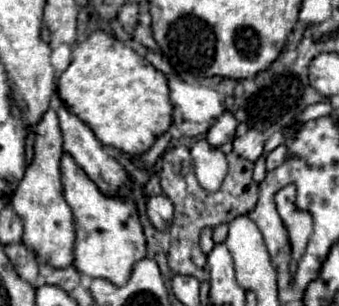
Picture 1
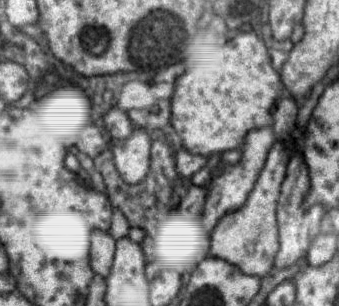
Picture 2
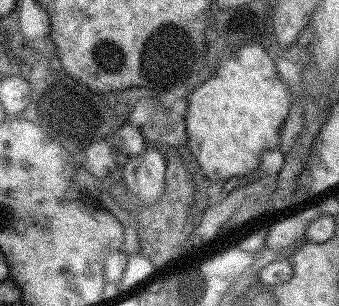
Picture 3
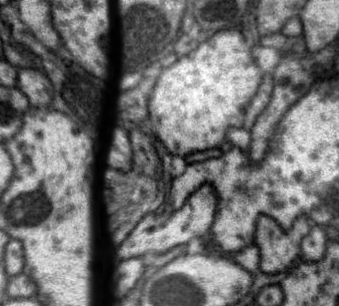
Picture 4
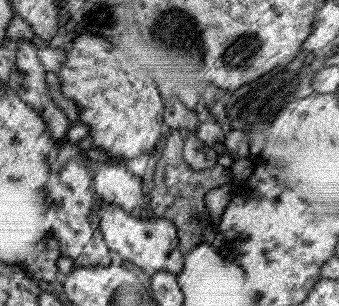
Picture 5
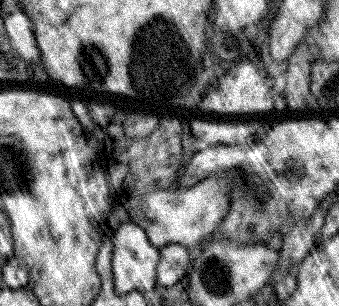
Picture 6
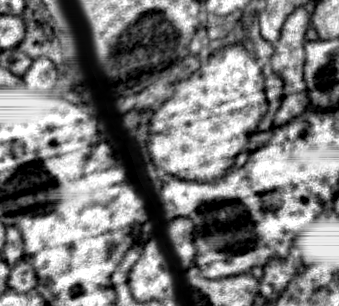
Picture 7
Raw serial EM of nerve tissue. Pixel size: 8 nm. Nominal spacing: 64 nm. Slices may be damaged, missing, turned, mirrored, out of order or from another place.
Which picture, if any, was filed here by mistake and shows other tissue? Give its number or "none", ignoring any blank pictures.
none

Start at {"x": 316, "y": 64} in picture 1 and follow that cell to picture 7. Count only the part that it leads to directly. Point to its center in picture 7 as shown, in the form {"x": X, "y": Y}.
{"x": 41, "y": 76}

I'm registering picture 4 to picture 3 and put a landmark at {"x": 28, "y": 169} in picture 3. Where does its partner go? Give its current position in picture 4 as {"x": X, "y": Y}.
{"x": 61, "y": 157}

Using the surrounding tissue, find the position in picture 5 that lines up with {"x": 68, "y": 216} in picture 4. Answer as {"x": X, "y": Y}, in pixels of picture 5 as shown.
{"x": 308, "y": 207}

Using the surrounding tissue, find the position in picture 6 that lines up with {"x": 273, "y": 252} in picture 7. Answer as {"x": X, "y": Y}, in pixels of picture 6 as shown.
{"x": 296, "y": 221}

